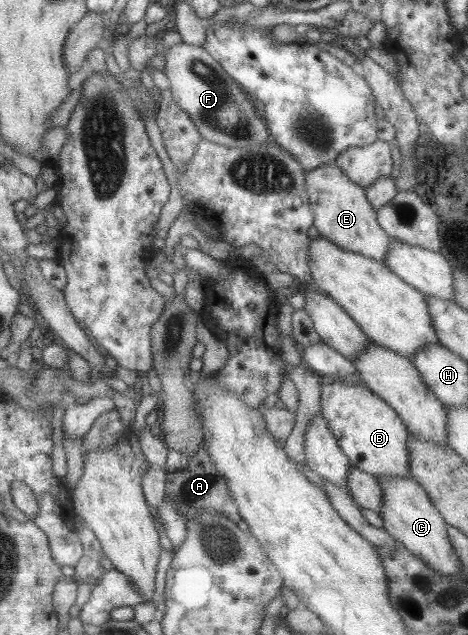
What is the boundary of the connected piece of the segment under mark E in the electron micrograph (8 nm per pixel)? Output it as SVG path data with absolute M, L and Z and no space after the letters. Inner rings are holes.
M335 162L306 171L305 177L313 211L313 226L319 231L319 235L346 251L362 253L374 261L384 263L392 238L377 223L376 210L368 201L365 188L346 177L346 173Z

